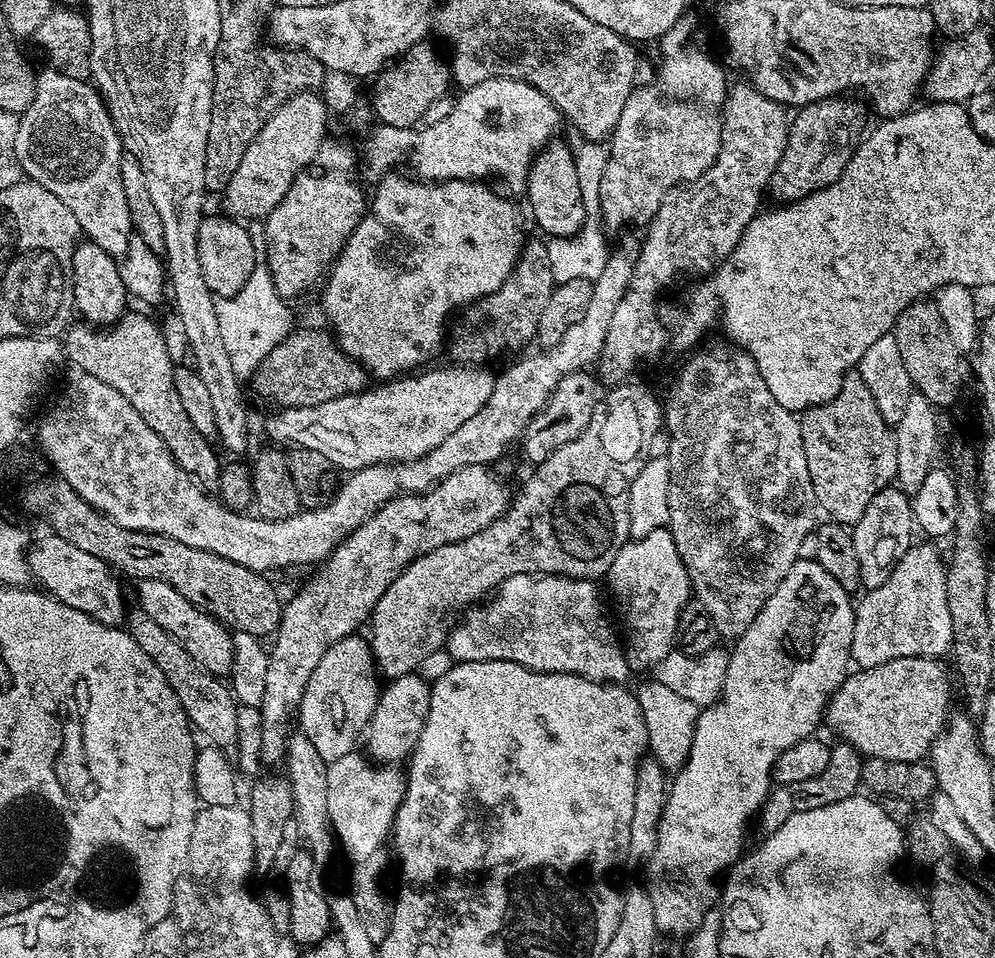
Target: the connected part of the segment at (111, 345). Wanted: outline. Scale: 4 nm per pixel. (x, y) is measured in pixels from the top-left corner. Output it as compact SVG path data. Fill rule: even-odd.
M132 310L125 311L116 323L107 326L79 323L68 332L68 340L72 343L72 360L80 367L77 369L83 375L98 378L98 382L114 386L114 390L118 390L118 394L122 394L122 398L126 398L130 406L142 414L146 426L150 426L150 430L162 438L182 470L205 485L215 485L222 460L216 457L210 440L194 428L182 406L177 387L174 386L174 361L159 326L150 317Z

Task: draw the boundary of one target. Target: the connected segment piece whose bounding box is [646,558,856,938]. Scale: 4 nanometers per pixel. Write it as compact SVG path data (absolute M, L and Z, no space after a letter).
M814 558L804 559L797 559L796 564L790 566L786 578L782 578L782 582L778 582L778 586L770 594L770 598L766 598L766 602L762 606L762 610L758 610L754 622L750 622L750 626L742 635L735 637L733 644L736 645L731 645L730 648L728 665L726 666L726 680L720 691L720 699L699 709L688 759L675 769L676 777L673 780L671 777L670 787L664 797L660 820L657 822L656 848L646 860L646 869L648 868L646 889L653 906L657 929L661 933L673 932L674 937L680 938L688 932L688 928L696 928L696 920L700 920L700 908L704 908L704 904L708 904L708 896L712 896L712 888L708 888L708 880L712 878L712 871L723 873L725 870L731 869L732 865L740 859L742 855L740 846L744 842L744 835L748 832L748 823L751 820L753 823L754 817L759 813L765 798L773 787L772 767L775 766L780 753L792 744L797 744L799 740L809 739L815 733L812 731L819 724L822 724L828 700L836 693L845 676L849 675L850 667L848 668L848 664L850 665L852 655L852 639L854 638L854 622L856 621L853 601L851 599L848 601L849 589L843 588L817 560Z

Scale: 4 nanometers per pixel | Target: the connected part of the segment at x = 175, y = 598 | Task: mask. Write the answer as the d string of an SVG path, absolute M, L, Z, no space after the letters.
M140 580L136 585L136 596L140 599L137 600L138 606L146 610L146 614L150 614L150 618L154 618L154 622L158 622L162 630L166 630L166 634L174 637L182 646L182 650L186 650L186 654L190 654L190 658L198 662L198 666L218 677L230 672L233 633L221 621L209 612L203 612L198 606L194 606L194 602L182 598L182 594L178 594L178 590L174 590L174 586L166 582Z

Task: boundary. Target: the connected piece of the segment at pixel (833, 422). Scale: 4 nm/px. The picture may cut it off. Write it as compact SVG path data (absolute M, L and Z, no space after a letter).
M849 374L830 402L803 409L799 422L806 470L810 470L816 504L821 509L824 507L835 523L855 525L866 506L870 506L870 498L889 487L902 468L889 421L878 410L866 382L862 382L859 375Z

